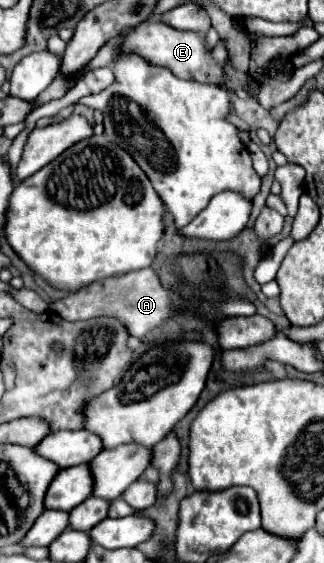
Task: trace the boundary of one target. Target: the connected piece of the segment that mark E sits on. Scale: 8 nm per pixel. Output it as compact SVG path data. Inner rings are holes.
M146 20L126 32L126 36L118 48L118 56L120 54L136 54L152 66L168 68L174 76L178 76L182 80L196 80L196 82L204 82L204 84L224 84L224 80L226 80L224 70L222 70L222 66L218 66L214 62L212 52L206 50L204 38L206 38L204 34L180 32L174 28L168 28L162 22Z

